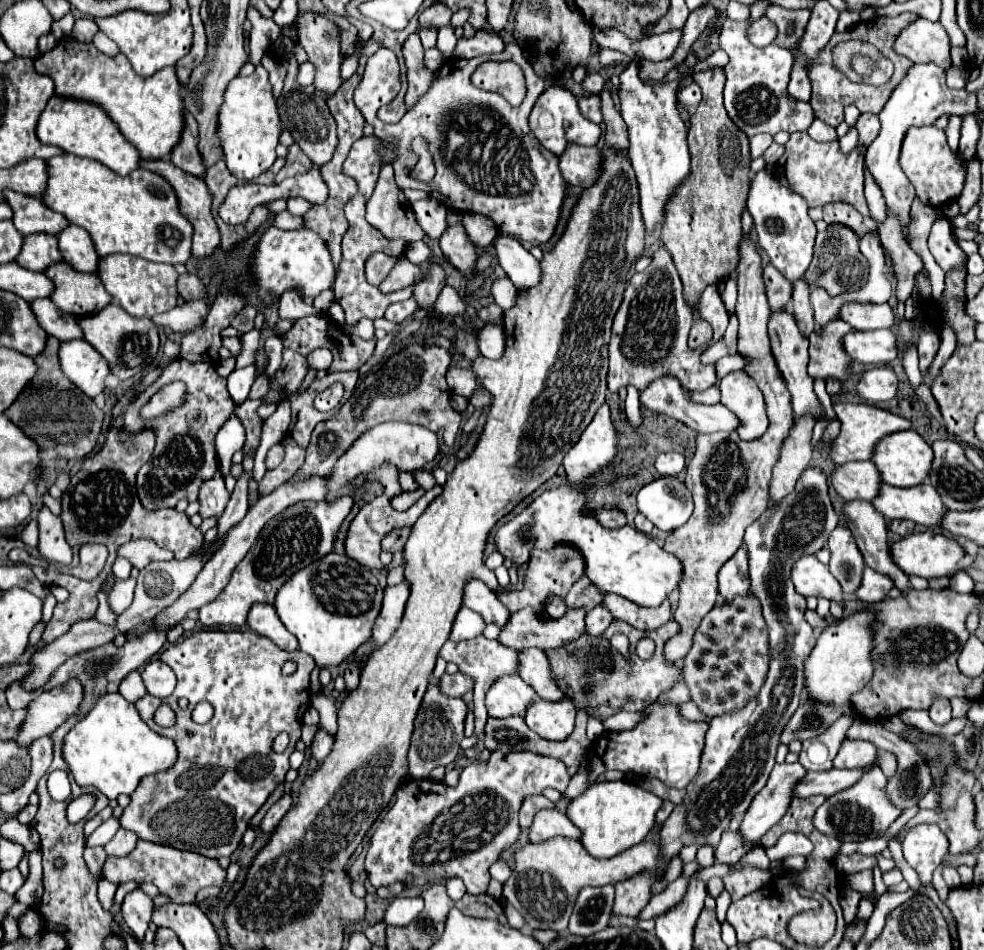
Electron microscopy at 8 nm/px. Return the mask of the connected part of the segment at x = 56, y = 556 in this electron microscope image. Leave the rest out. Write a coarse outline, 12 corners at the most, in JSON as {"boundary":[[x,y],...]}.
{"boundary":[[39,510],[39,552],[59,564],[71,562],[59,516]]}

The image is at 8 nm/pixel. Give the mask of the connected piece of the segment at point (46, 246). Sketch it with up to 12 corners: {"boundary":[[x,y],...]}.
{"boundary":[[25,236],[17,264],[45,272],[63,256],[57,236]]}

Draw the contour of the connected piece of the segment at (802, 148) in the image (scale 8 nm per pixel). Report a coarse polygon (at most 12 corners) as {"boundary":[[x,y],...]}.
{"boundary":[[861,114],[859,144],[794,132],[783,178],[811,208],[845,202],[869,214],[861,150],[879,134],[879,118]]}

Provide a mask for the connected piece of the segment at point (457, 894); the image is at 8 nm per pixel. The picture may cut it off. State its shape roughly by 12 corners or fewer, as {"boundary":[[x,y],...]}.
{"boundary":[[459,878],[447,880],[447,894],[461,900],[465,884]]}

